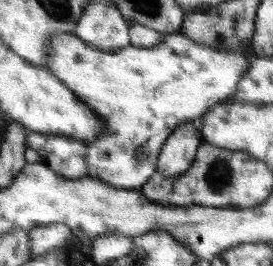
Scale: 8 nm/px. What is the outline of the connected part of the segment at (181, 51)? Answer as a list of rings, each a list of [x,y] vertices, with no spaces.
[[[179,30],[179,31],[175,31],[174,33],[163,34],[162,42],[160,42],[160,44],[157,44],[151,48],[138,47],[138,46],[129,44],[121,49],[113,49],[113,51],[102,51],[101,49],[99,49],[95,45],[91,45],[91,44],[83,41],[83,39],[79,38],[79,35],[76,35],[74,32],[55,33],[54,40],[51,40],[50,56],[47,57],[47,66],[45,66],[46,69],[48,71],[50,71],[51,74],[55,74],[55,78],[61,79],[62,82],[65,83],[67,87],[70,87],[71,90],[74,91],[74,94],[77,95],[78,98],[81,98],[83,100],[83,102],[85,102],[87,104],[87,106],[89,106],[91,108],[92,112],[94,111],[95,114],[99,114],[99,116],[98,116],[99,119],[102,119],[101,138],[98,138],[98,140],[93,142],[93,144],[87,145],[89,147],[89,150],[88,150],[87,156],[86,156],[86,162],[87,162],[87,166],[90,170],[89,177],[98,178],[98,180],[100,182],[107,183],[107,184],[110,184],[110,186],[118,187],[119,189],[124,189],[124,190],[139,189],[141,186],[146,185],[146,183],[148,181],[150,181],[150,178],[153,177],[154,174],[158,170],[158,158],[160,157],[160,154],[162,153],[162,147],[165,145],[165,142],[170,137],[170,135],[172,133],[174,133],[174,131],[176,129],[178,129],[178,127],[181,124],[185,123],[186,121],[190,121],[190,120],[200,121],[201,118],[203,117],[203,115],[205,115],[205,113],[210,112],[211,108],[214,108],[214,106],[218,105],[220,102],[223,102],[225,100],[227,101],[227,99],[229,97],[232,97],[237,92],[238,85],[241,84],[242,78],[246,76],[247,72],[250,70],[251,66],[253,65],[254,59],[257,57],[255,52],[253,52],[253,47],[251,46],[251,41],[252,41],[252,38],[250,40],[250,46],[249,46],[249,49],[247,49],[247,51],[219,49],[217,47],[214,47],[213,45],[199,44],[198,42],[192,41],[191,38],[187,37],[187,35],[185,33],[183,33],[183,31]]]

